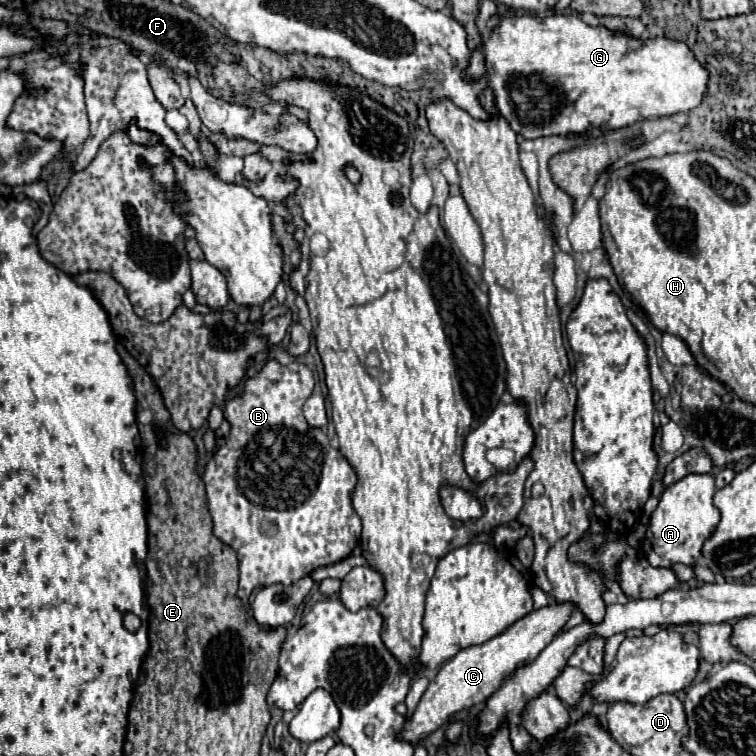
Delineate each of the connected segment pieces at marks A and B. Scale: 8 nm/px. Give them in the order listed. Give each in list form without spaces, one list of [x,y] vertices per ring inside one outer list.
[[[688,474],[662,492],[660,504],[650,518],[650,526],[642,542],[642,554],[652,566],[670,568],[676,562],[694,566],[694,562],[702,556],[702,544],[710,538],[720,522],[720,512],[712,504],[714,490],[716,486],[712,474]]]
[[[270,360],[258,376],[244,382],[242,396],[226,400],[224,406],[224,418],[232,424],[232,432],[228,442],[210,456],[204,484],[208,510],[214,520],[214,534],[238,554],[238,596],[244,602],[248,602],[248,596],[256,588],[278,582],[292,584],[320,566],[330,566],[348,558],[362,530],[360,518],[350,504],[350,494],[356,486],[352,466],[330,446],[328,436],[322,430],[308,426],[302,416],[302,404],[312,394],[312,388],[314,376],[308,366],[300,362],[282,366],[276,360]]]

